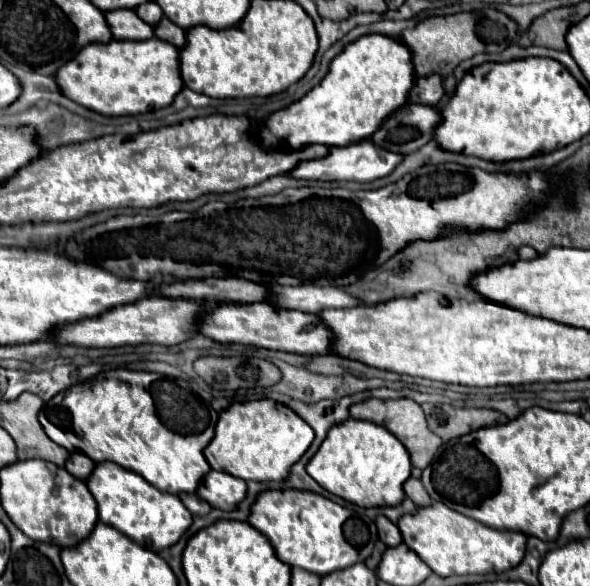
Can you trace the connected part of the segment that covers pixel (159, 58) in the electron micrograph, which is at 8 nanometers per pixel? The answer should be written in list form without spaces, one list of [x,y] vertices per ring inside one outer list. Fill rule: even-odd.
[[[158,37],[146,41],[116,41],[90,43],[76,57],[66,61],[56,73],[56,83],[68,99],[96,113],[118,117],[154,111],[168,107],[174,95],[182,89],[178,67],[178,49]]]

